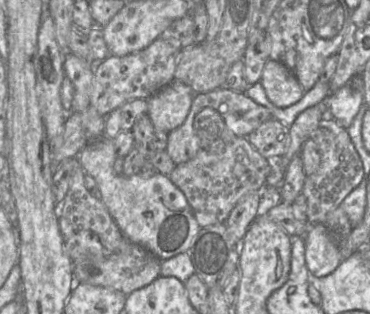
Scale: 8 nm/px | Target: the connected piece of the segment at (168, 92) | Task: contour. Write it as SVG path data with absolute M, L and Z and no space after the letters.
M173 80L149 98L147 114L155 130L169 133L179 127L185 121L195 95L188 85Z

